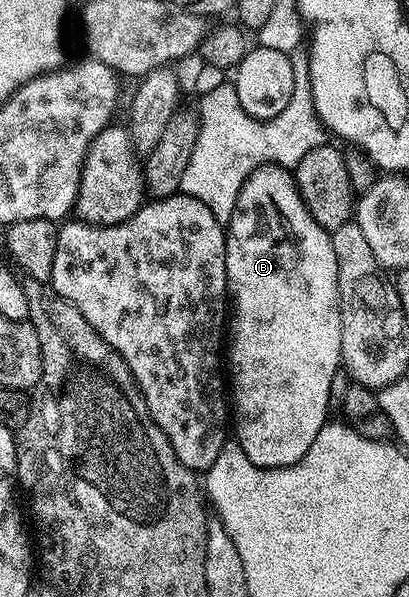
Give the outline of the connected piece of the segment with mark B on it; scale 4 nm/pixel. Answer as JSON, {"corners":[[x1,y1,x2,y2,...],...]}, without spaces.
{"corners":[[268,165,259,167,248,177,241,193,237,197,237,205,233,209,233,217,227,231,227,252,225,253,225,269,227,270,227,293,229,307,233,314,229,319,229,342,225,347,225,359,231,362,231,379,229,375,229,391,233,396,233,439,239,448,258,467,285,467,301,461,309,447,316,440,323,425,328,422,327,411,331,407,329,389,333,385,333,377,341,370,341,313,339,312,339,294,337,293,337,257,333,253,331,232,326,231,309,213,305,201,295,188,295,176,288,168]]}

